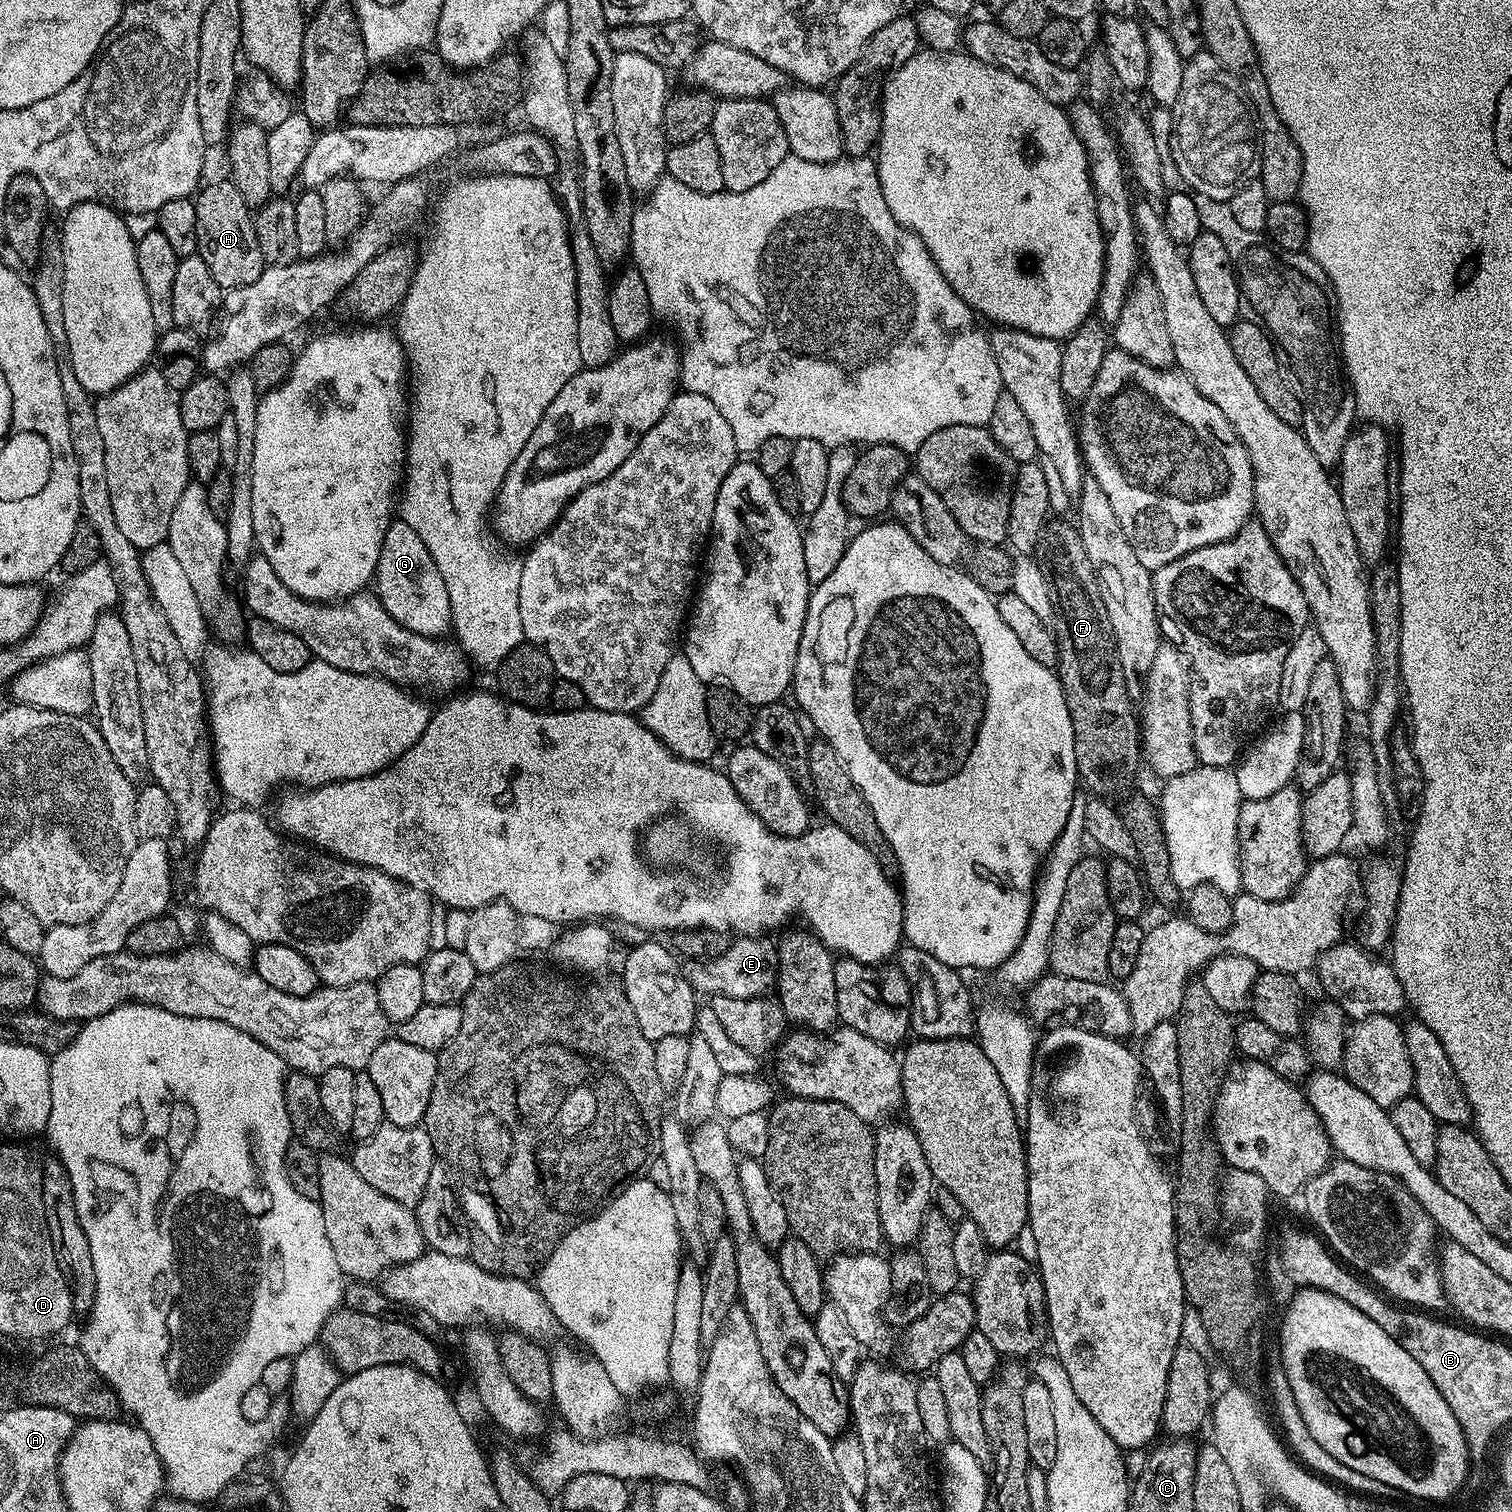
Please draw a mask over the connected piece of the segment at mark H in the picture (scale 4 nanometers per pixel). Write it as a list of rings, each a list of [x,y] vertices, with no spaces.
[[[224,178],[207,184],[205,183],[194,196],[198,214],[197,253],[202,262],[210,266],[210,274],[214,274],[214,282],[218,282],[220,289],[250,286],[250,282],[255,282],[258,274],[262,274],[266,267],[262,250],[258,250],[253,213],[231,179]]]

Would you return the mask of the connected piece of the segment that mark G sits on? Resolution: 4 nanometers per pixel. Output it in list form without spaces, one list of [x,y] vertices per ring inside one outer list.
[[[399,518],[393,519],[379,551],[374,577],[374,592],[383,608],[403,628],[432,639],[445,637],[452,627],[449,591],[433,556],[422,538]]]

